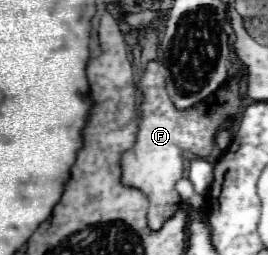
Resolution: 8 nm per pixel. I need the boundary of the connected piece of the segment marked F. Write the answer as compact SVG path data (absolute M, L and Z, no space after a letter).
M148 63L148 67L150 69L146 69L144 77L140 79L142 103L140 103L136 145L122 155L120 165L122 165L122 185L140 189L148 197L150 201L148 227L158 231L180 209L182 199L176 195L174 189L174 183L184 173L180 151L192 151L198 157L208 157L214 149L214 135L218 127L230 117L234 119L240 117L240 93L238 93L238 81L232 79L228 81L228 85L222 85L212 97L208 97L204 107L200 103L190 111L178 111L168 99L162 65Z

